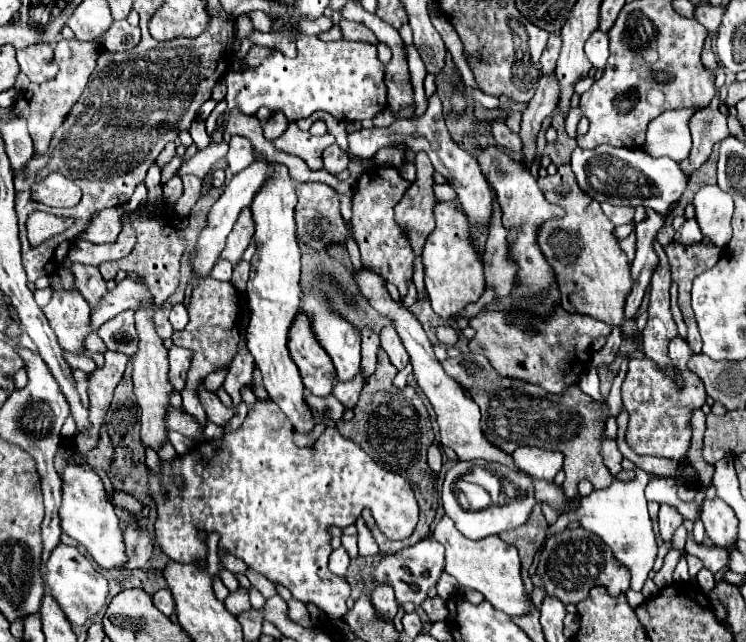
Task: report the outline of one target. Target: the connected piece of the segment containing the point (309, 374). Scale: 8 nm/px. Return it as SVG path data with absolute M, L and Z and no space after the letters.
M298 309L294 325L290 325L288 349L300 369L304 387L314 395L328 395L336 383L334 365L330 355L322 349L322 345L318 345L318 339L310 327L310 315L304 309Z

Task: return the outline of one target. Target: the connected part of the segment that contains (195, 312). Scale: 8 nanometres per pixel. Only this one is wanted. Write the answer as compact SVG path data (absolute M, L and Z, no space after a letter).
M206 277L206 281L200 281L190 297L190 323L182 331L174 331L172 341L174 345L186 347L194 351L194 359L188 371L188 381L182 391L184 409L192 413L192 401L198 397L196 391L204 377L216 369L230 367L234 355L238 353L238 341L240 341L240 321L242 321L242 307L240 307L240 295L232 283L216 281Z

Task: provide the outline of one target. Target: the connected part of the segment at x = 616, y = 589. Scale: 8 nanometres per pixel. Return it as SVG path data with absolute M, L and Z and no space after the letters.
M582 527L564 529L560 535L552 535L546 541L544 551L540 553L540 563L536 569L542 575L544 591L552 597L558 597L564 605L580 603L592 587L604 585L610 595L620 595L628 591L630 585L630 571L614 557L612 549L596 535Z

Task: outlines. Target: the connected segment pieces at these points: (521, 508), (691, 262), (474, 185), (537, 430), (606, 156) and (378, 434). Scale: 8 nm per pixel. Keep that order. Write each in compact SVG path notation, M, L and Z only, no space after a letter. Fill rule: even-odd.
M460 461L456 463L448 473L446 473L446 479L444 479L444 487L442 487L442 501L444 501L444 513L456 523L456 527L468 537L468 539L484 539L484 537L490 537L490 535L498 535L502 531L508 531L508 529L516 529L520 525L524 525L528 521L528 515L532 511L532 507L536 505L536 499L534 499L534 489L532 489L532 479L526 475L526 473L520 473L520 471L510 471L508 467L500 465L500 463L488 463L488 461L476 461L476 463L470 463L470 461ZM470 465L482 465L486 469L490 469L492 473L498 473L498 477L502 479L508 479L512 481L512 485L516 487L518 491L518 497L512 501L512 503L506 503L506 505L490 505L488 509L482 509L482 511L466 511L462 509L462 505L458 503L458 497L456 497L456 481L460 475L468 473Z
M670 243L666 247L666 255L672 265L672 281L678 283L678 291L680 291L678 305L682 309L686 325L690 327L690 349L694 353L702 353L702 339L698 333L698 325L694 321L694 311L690 307L690 289L694 277L712 269L718 263L722 251L706 243L694 243L694 245Z
M434 93L428 101L428 109L424 115L420 117L412 117L412 119L398 119L388 127L372 127L372 129L362 129L356 133L348 135L350 141L350 153L360 155L360 157L374 157L374 153L382 147L390 147L390 145L406 145L412 151L424 151L428 153L434 171L442 173L448 179L448 185L454 189L454 193L458 195L464 211L468 213L468 219L472 225L480 225L480 229L488 229L490 227L490 219L492 219L492 211L494 211L494 193L486 181L486 177L482 175L480 167L476 165L476 159L466 153L464 149L460 149L444 123L444 115L442 115L442 103L438 99L438 95Z
M464 353L456 359L446 359L442 365L444 365L444 371L452 379L456 379L464 389L468 389L470 397L478 403L482 411L482 431L490 443L498 445L506 453L512 453L514 449L522 445L562 451L564 471L566 471L566 481L562 487L568 497L576 497L578 483L582 479L588 479L596 489L604 489L614 479L610 471L606 469L604 459L600 455L600 439L602 439L606 419L610 415L616 417L622 409L620 385L628 371L628 363L629 361L624 359L620 364L608 399L605 401L595 401L590 395L582 393L578 385L572 385L568 393L550 395L538 385L498 375L492 369L492 365L486 361L486 357L482 355ZM490 389L492 389L492 395L490 395Z
M598 145L594 149L574 149L574 155L570 159L572 171L578 179L578 185L598 203L612 203L612 205L628 205L628 207L650 207L656 213L666 213L668 207L678 201L688 185L688 177L686 173L680 169L680 165L668 157L660 157L660 159L652 159L646 153L642 153L642 149L626 149L626 147L610 147L610 145Z
M384 351L378 353L378 365L374 375L370 377L370 381L364 385L360 399L354 407L354 419L352 421L338 421L336 429L342 433L342 437L356 441L360 449L364 449L378 465L402 475L408 483L412 485L412 491L416 495L416 501L420 505L420 521L414 529L414 533L408 539L402 541L392 541L388 537L384 537L384 533L378 529L372 513L368 509L362 511L362 517L366 519L376 543L380 545L380 551L384 555L396 553L404 547L410 547L422 539L428 537L430 533L430 525L434 521L436 515L436 507L438 507L438 493L436 493L436 475L432 473L428 461L426 461L426 449L434 443L434 433L432 433L432 423L430 423L430 415L424 407L424 401L420 399L420 395L408 385L406 389L396 389L392 385L394 375L398 373L398 369L390 363L388 355Z

